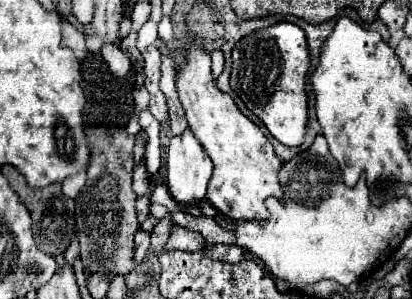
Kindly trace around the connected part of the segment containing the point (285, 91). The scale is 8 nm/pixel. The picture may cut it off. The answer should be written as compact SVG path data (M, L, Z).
M275 23L267 29L243 37L233 49L231 87L245 107L253 111L269 133L287 147L299 147L307 133L307 73L311 67L307 39L301 27L293 23Z

